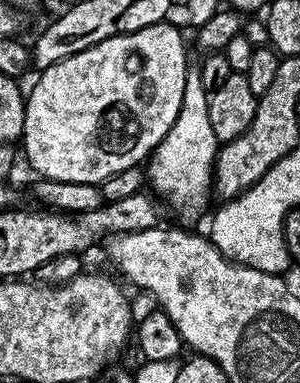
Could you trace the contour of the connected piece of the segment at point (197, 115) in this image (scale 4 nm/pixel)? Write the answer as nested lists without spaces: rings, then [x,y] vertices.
[[[191,61],[187,79],[184,81],[183,102],[171,131],[150,154],[145,169],[148,184],[172,205],[172,209],[183,219],[193,219],[204,211],[211,198],[213,167],[217,160],[219,143],[215,139],[211,121],[208,118],[208,93],[199,78],[200,66]]]

